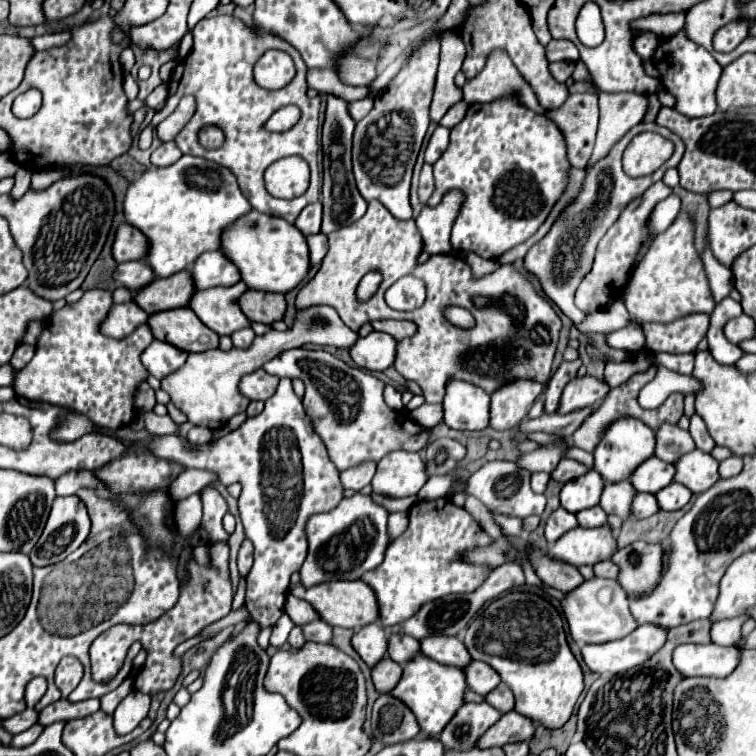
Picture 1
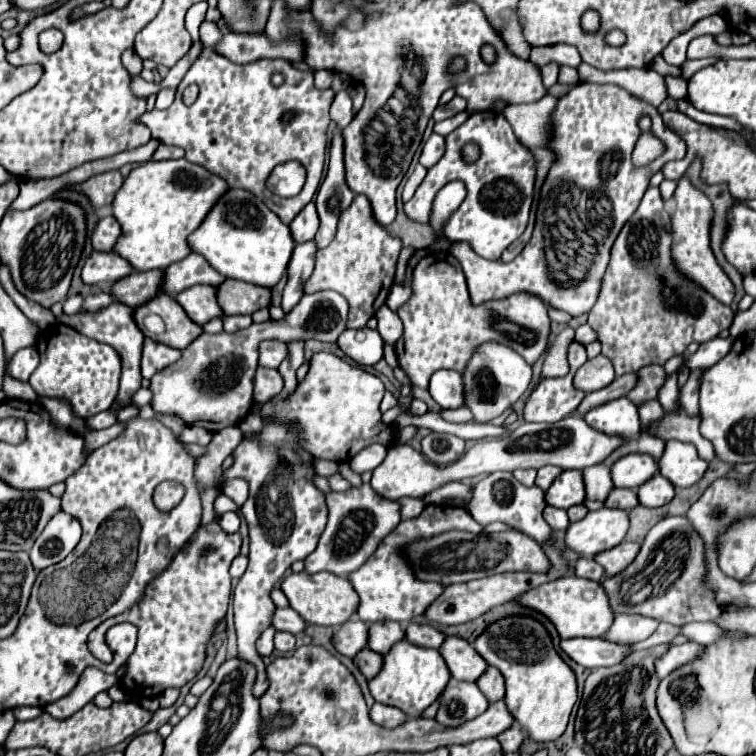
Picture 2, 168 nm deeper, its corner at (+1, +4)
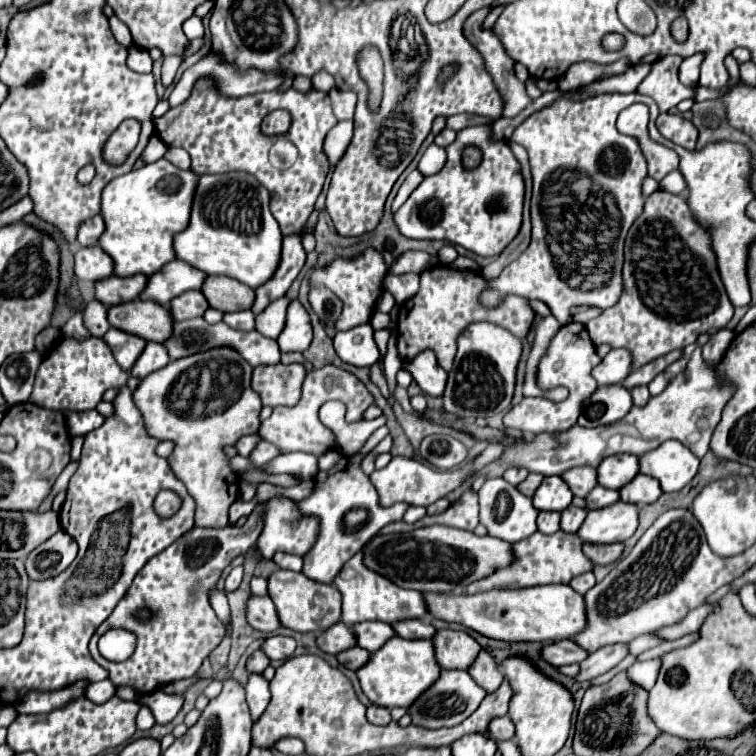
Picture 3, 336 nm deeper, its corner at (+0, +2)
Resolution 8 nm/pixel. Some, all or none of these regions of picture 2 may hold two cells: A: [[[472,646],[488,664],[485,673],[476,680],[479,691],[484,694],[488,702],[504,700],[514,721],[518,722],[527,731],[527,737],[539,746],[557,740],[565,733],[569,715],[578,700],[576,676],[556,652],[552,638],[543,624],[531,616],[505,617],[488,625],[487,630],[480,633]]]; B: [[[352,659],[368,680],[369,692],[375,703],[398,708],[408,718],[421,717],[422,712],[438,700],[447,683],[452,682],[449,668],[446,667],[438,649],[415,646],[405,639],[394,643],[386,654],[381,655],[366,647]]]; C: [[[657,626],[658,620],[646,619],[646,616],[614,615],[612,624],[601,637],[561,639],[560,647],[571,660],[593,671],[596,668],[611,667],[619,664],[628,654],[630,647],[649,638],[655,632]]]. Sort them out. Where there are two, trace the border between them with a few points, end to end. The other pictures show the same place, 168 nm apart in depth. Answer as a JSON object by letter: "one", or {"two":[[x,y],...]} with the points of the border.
{"A":{"two":[[488,665],[494,666],[504,679],[504,699]]},"B":{"two":[[382,655],[380,668],[368,680]]},"C":{"two":[[600,637],[610,642],[615,642],[620,646],[629,647]]}}

